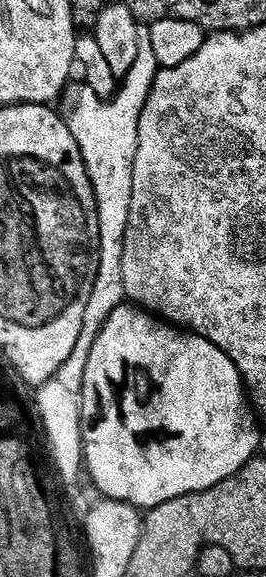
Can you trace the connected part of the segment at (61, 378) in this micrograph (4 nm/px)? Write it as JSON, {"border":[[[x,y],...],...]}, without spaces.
{"border":[[[147,44],[141,45],[134,66],[119,83],[116,93],[107,100],[95,96],[82,99],[77,104],[72,118],[67,119],[68,127],[72,130],[72,136],[80,149],[86,172],[90,176],[90,184],[96,197],[96,219],[100,233],[96,283],[90,292],[90,300],[86,303],[86,316],[82,319],[82,332],[85,337],[80,338],[78,344],[74,344],[70,360],[66,360],[62,368],[58,368],[53,379],[60,390],[75,398],[80,397],[84,387],[86,364],[90,361],[90,348],[94,348],[94,340],[98,340],[106,320],[110,320],[112,313],[126,302],[122,284],[122,248],[126,224],[130,220],[130,192],[134,184],[132,173],[134,156],[138,152],[138,124],[157,73],[154,52]]]}

